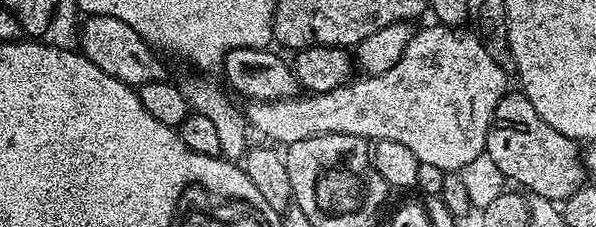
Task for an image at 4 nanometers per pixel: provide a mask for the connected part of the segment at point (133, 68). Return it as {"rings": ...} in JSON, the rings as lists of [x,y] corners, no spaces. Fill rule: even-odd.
{"rings":[[[89,16],[86,21],[81,28],[79,51],[91,62],[95,62],[95,66],[99,66],[103,74],[130,86],[166,79],[165,64],[160,60],[162,57],[142,36],[135,34],[135,30],[127,26],[127,22],[119,22],[119,18],[110,16]]]}

